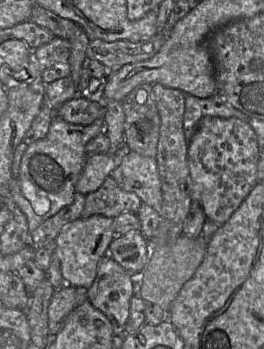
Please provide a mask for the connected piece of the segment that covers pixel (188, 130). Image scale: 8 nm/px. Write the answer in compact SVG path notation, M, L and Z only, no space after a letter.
M186 94L183 128L187 143L193 137L199 121L206 116L220 118L235 117L244 122L248 120L248 116L244 113L229 104L216 103L211 96L209 98L198 98Z

